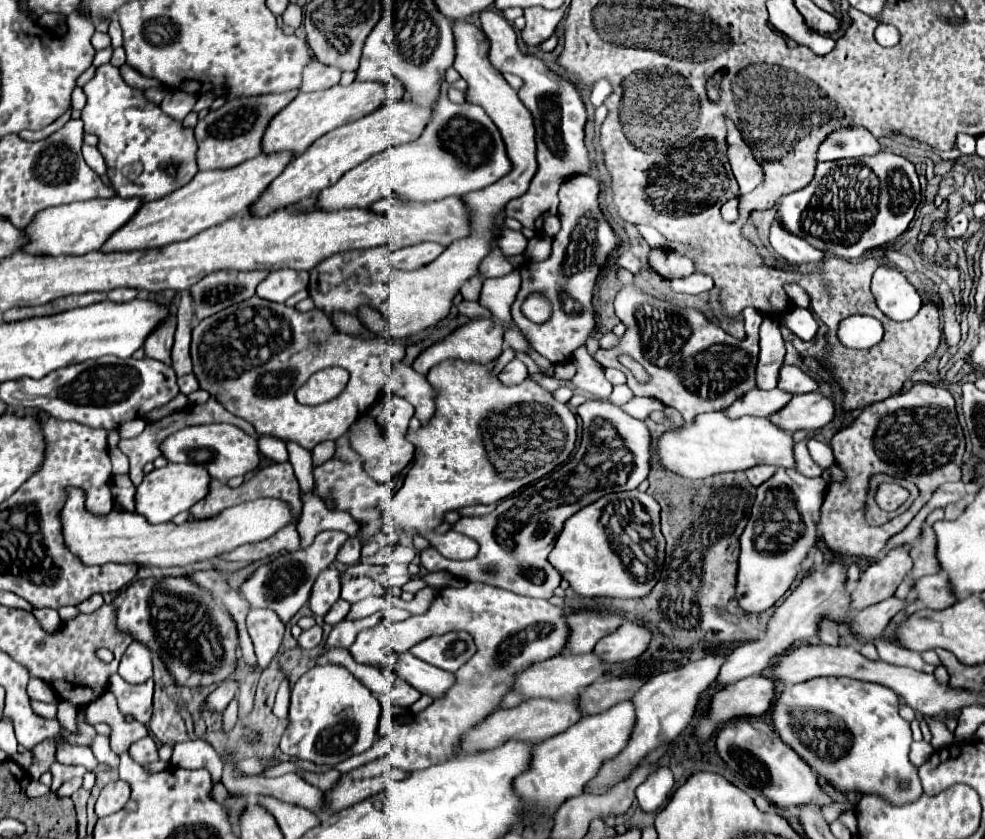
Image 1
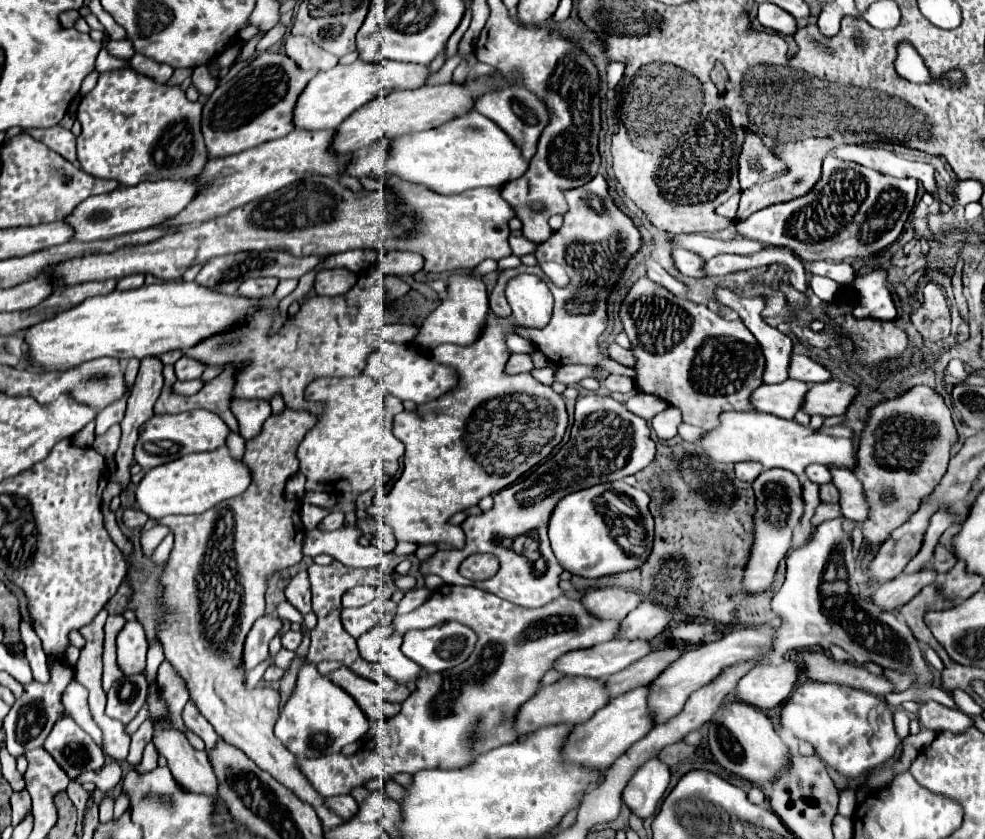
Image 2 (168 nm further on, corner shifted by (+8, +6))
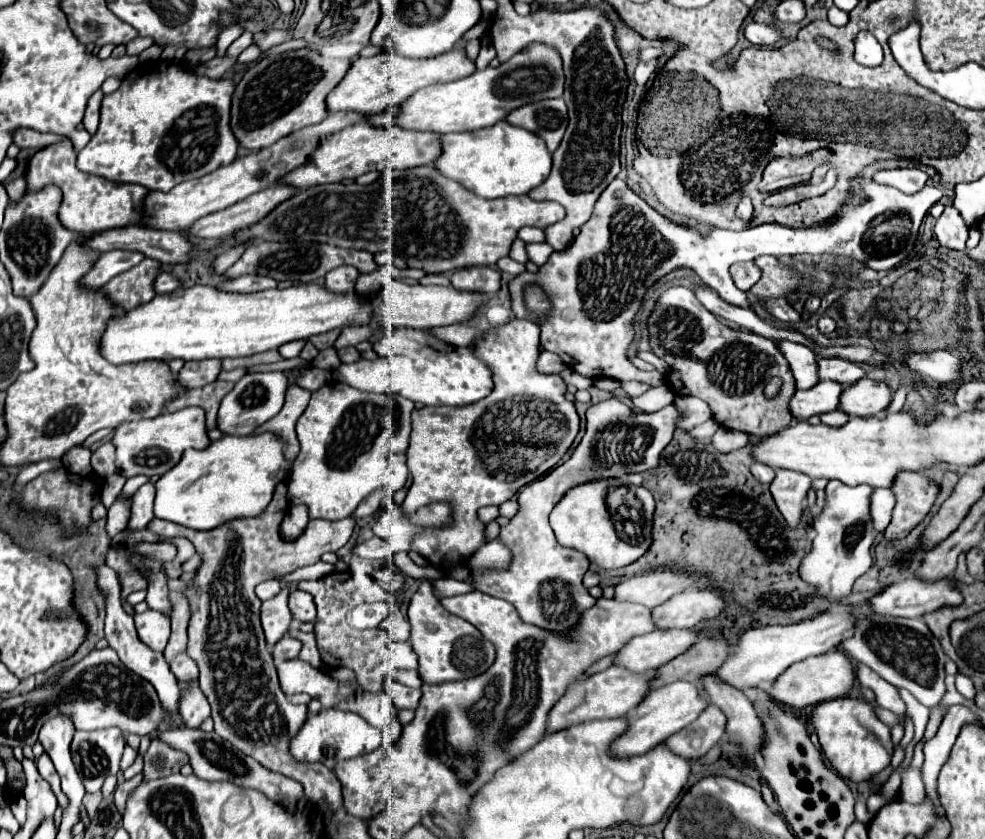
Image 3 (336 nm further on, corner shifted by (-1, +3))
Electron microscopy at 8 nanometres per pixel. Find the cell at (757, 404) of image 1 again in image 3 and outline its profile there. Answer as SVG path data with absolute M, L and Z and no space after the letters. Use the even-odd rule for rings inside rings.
M819 381L815 387L807 391L795 391L791 397L791 413L793 417L809 419L811 415L823 415L827 411L835 411L839 407L839 397L847 385L835 381Z

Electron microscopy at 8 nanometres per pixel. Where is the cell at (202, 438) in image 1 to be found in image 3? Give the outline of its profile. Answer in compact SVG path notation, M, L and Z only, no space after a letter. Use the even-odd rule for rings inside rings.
M185 407L175 413L159 415L155 419L123 423L111 435L111 443L115 447L115 467L119 475L127 479L135 475L163 475L179 463L185 449L205 449L209 445L205 431L205 413L199 407Z

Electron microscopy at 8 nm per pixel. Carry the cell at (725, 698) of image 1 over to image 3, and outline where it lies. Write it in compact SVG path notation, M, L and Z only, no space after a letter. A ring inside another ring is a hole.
M835 649L835 651L823 653L819 657L809 657L805 661L795 663L793 667L789 667L783 675L779 675L773 681L773 689L771 689L769 695L781 705L803 709L803 707L809 707L809 705L823 703L827 699L847 697L853 683L855 683L855 669L853 669L849 655Z

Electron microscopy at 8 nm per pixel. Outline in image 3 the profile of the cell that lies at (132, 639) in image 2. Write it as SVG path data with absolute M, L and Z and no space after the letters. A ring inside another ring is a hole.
M145 611L145 613L137 613L135 615L135 627L139 633L139 639L143 643L147 643L151 649L155 651L163 651L167 645L167 639L171 635L171 621L167 615L159 613L159 611Z

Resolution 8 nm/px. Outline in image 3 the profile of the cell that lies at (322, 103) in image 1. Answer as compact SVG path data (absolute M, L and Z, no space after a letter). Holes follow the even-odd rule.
M455 47L443 55L431 59L409 59L397 55L393 51L381 51L375 57L359 57L353 61L345 79L335 87L327 97L329 111L359 111L365 115L387 109L389 105L405 103L415 91L435 85L435 83L451 83L475 73L475 61L471 61L465 49Z

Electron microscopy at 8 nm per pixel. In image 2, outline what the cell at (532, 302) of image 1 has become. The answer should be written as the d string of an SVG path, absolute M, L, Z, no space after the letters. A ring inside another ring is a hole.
M520 274L512 278L506 286L506 298L512 308L512 314L506 318L496 318L486 324L482 336L472 346L454 346L442 344L432 350L432 358L450 366L458 372L458 384L454 390L442 394L442 398L418 406L416 412L400 412L394 418L394 436L406 446L404 470L396 480L394 488L386 494L380 520L394 530L396 540L406 540L414 544L440 544L448 542L454 548L466 544L464 532L460 525L455 529L448 518L468 506L478 504L480 498L500 492L510 486L520 474L528 472L532 466L540 464L556 444L560 444L566 426L568 414L564 398L556 394L550 386L534 380L530 374L504 374L504 364L510 356L510 350L504 344L504 334L514 332L514 326L534 326L544 328L552 316L552 294L544 280L532 274Z

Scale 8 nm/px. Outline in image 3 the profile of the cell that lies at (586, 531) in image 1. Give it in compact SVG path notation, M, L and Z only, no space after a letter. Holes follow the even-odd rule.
M599 479L595 483L583 483L581 487L573 487L571 491L567 491L567 495L563 495L563 499L551 511L551 527L561 545L585 553L589 561L597 563L601 569L619 569L637 561L649 549L649 543L651 543L649 533L637 545L631 545L619 539L607 511L607 481L605 479Z

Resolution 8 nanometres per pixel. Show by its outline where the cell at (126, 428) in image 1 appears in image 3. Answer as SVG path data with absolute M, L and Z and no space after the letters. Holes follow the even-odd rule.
M103 443L103 445L93 453L91 465L93 465L93 471L97 473L97 477L101 477L101 479L107 479L109 475L113 475L113 473L115 473L113 447L109 447L109 443Z

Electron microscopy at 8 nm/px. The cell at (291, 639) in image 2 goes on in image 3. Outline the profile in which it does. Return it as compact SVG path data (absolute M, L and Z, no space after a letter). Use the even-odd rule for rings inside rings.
M285 635L281 639L281 643L275 643L271 653L275 659L295 659L295 657L299 657L299 651L301 651L301 641Z

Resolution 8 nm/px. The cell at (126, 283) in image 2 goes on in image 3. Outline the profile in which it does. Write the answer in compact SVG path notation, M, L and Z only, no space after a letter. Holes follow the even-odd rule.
M161 273L157 279L155 279L155 291L161 295L161 293L171 293L171 291L177 291L181 289L181 281L177 277L173 277L171 273Z

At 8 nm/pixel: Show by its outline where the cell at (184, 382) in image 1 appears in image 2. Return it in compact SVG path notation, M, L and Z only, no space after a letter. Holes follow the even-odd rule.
M182 356L178 362L176 362L176 378L178 380L196 380L202 376L204 372L204 364L198 362L198 360L192 360L188 356Z

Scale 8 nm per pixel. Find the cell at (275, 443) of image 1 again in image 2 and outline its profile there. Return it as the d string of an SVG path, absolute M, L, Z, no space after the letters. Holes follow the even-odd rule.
M232 400L232 412L236 414L244 440L252 440L262 432L262 424L268 420L270 402L266 400Z

